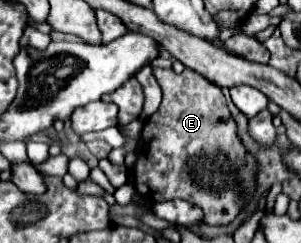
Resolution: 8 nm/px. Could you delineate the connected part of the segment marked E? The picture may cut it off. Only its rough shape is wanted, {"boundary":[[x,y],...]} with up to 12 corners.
{"boundary":[[153,67],[133,185],[229,225],[255,191],[221,87]]}

